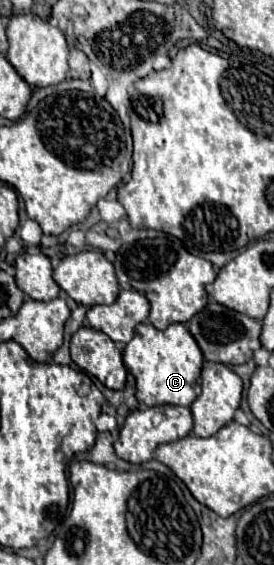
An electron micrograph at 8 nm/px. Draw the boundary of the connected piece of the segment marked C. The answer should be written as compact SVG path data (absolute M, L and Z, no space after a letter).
M149 322L135 328L135 338L123 350L123 362L135 376L135 396L145 406L191 406L199 396L199 374L203 354L183 324L171 324L165 330L155 330Z

